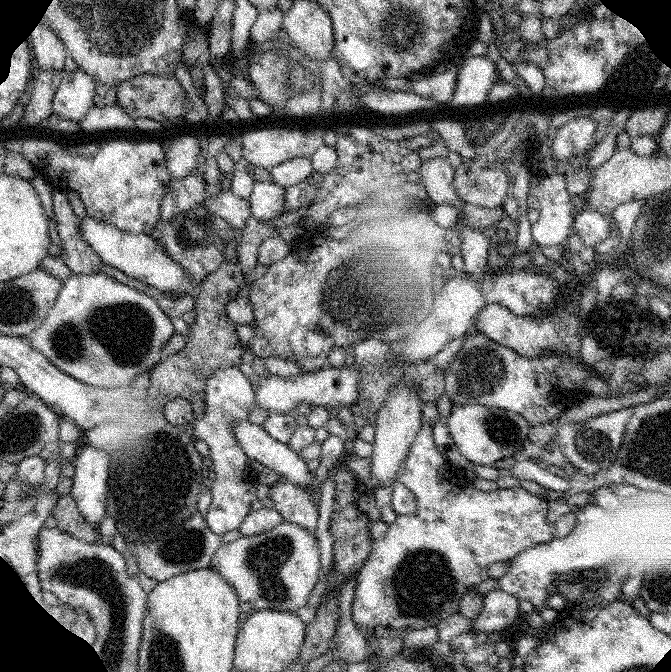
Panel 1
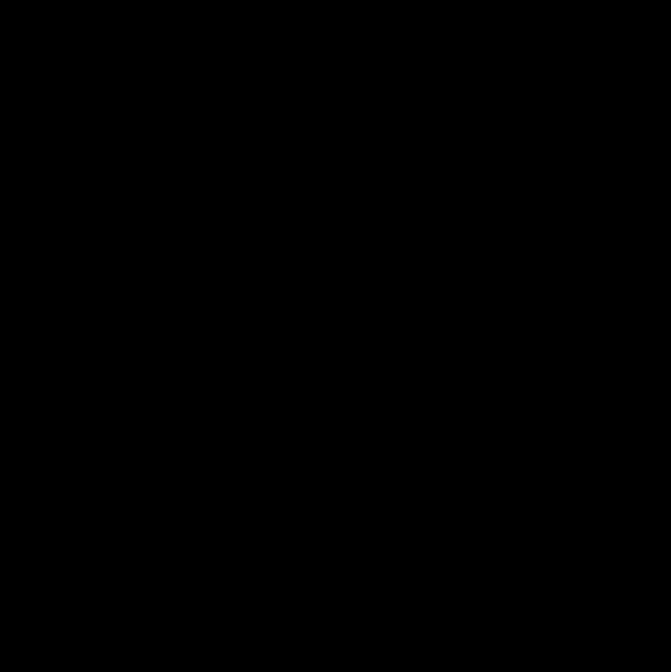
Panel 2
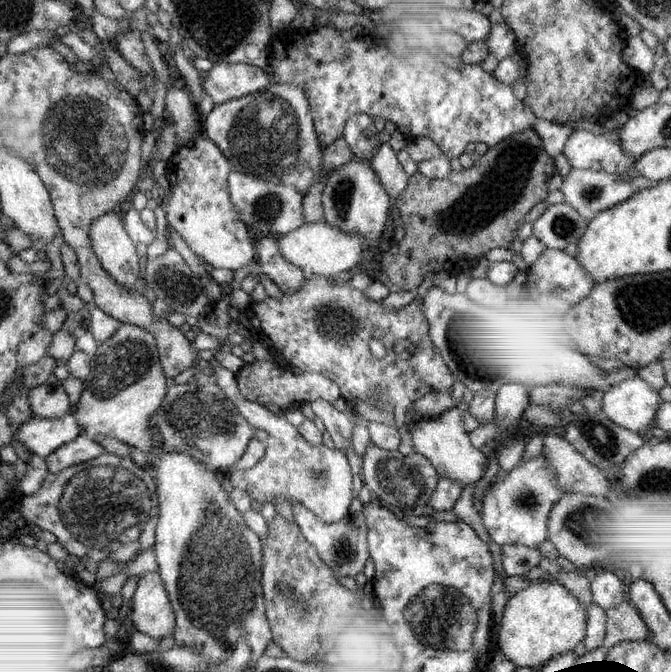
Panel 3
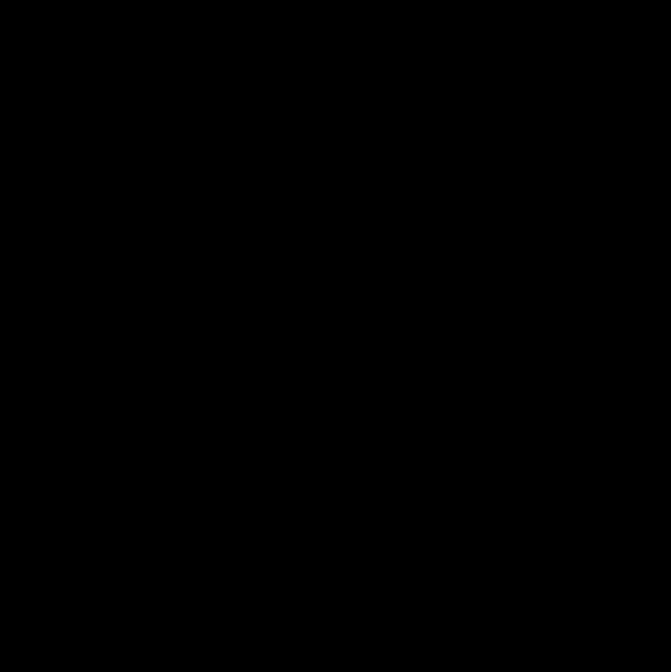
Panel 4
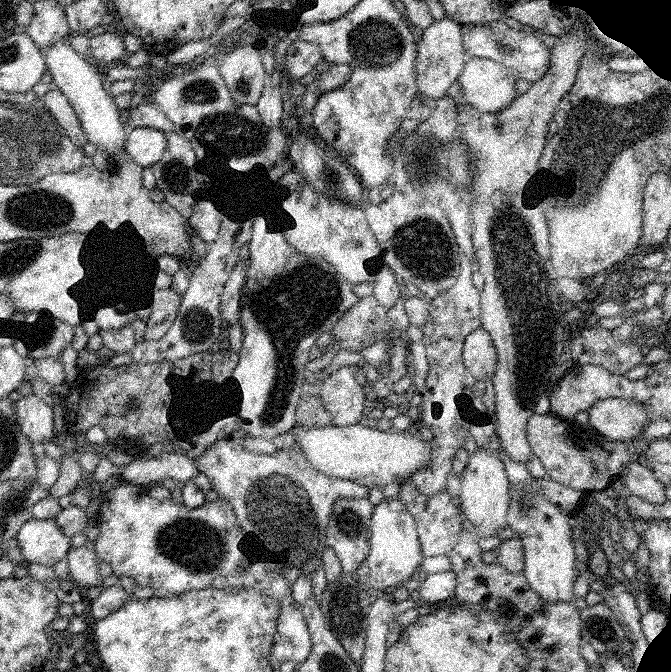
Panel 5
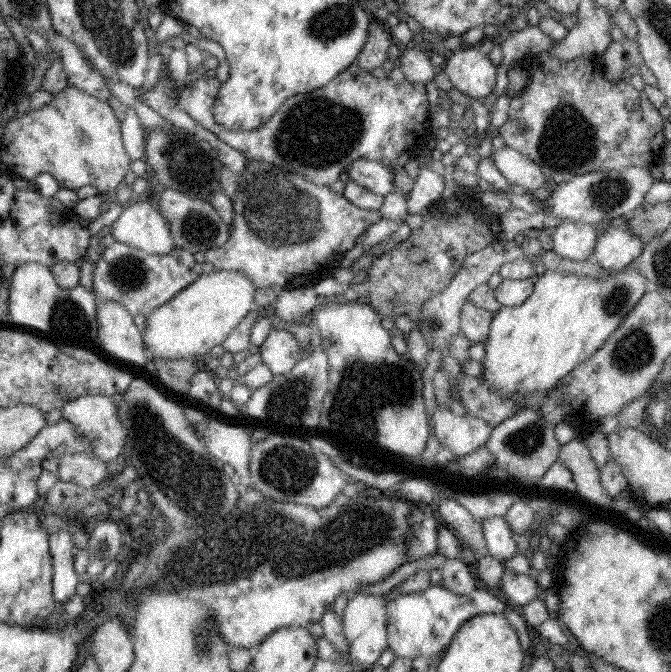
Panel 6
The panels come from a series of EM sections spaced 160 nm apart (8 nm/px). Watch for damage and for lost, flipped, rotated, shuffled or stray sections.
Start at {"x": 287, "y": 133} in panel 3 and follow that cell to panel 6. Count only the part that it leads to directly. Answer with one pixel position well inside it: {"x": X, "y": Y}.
{"x": 286, "y": 233}

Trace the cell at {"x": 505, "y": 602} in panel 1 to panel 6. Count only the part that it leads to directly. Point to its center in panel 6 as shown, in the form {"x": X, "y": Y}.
{"x": 472, "y": 72}

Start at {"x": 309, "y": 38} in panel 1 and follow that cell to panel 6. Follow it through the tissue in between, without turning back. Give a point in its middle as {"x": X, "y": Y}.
{"x": 112, "y": 647}

